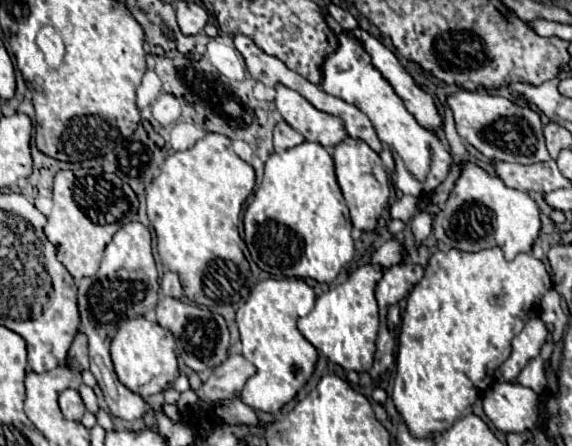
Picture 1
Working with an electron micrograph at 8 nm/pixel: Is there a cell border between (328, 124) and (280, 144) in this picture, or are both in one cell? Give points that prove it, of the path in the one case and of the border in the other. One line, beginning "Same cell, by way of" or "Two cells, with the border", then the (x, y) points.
Two cells, with the border (284, 119), (285, 122), (287, 122), (287, 124), (290, 124), (295, 130), (297, 130), (297, 132), (300, 132), (305, 137), (306, 141)

